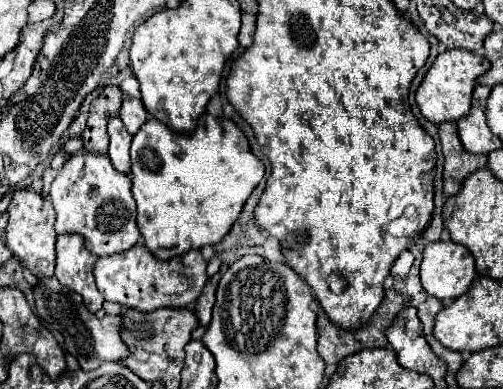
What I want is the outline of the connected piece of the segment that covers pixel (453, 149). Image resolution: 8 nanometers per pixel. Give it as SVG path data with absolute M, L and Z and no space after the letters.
M441 123L439 125L439 139L441 139L443 155L445 155L443 193L445 193L445 197L453 197L461 191L465 177L469 177L473 171L487 165L487 157L485 155L471 155L463 149L455 123Z

